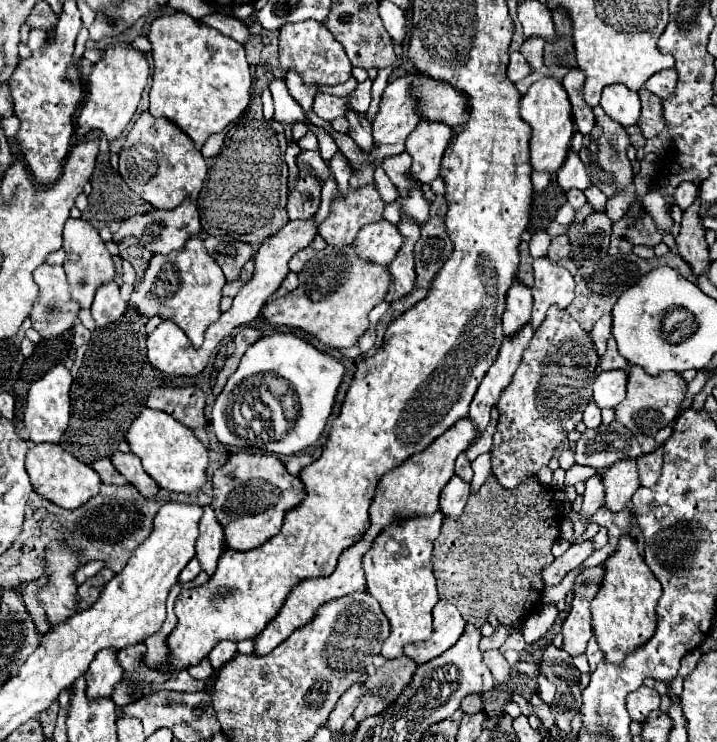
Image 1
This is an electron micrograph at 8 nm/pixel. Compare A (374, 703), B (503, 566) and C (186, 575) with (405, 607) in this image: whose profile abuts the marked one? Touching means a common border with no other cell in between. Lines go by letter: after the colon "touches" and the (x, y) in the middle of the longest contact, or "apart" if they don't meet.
A: touches (394, 658)
B: touches (431, 559)
C: apart

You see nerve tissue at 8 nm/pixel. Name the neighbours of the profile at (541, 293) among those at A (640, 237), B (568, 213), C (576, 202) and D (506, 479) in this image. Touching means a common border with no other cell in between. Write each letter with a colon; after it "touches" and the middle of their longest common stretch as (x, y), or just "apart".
A: apart
B: apart
C: apart
D: touches (546, 313)

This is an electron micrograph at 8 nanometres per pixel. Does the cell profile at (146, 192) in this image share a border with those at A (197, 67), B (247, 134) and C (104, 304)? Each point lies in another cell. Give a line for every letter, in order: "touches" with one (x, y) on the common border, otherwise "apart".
A: touches (176, 126)
B: touches (204, 178)
C: apart

